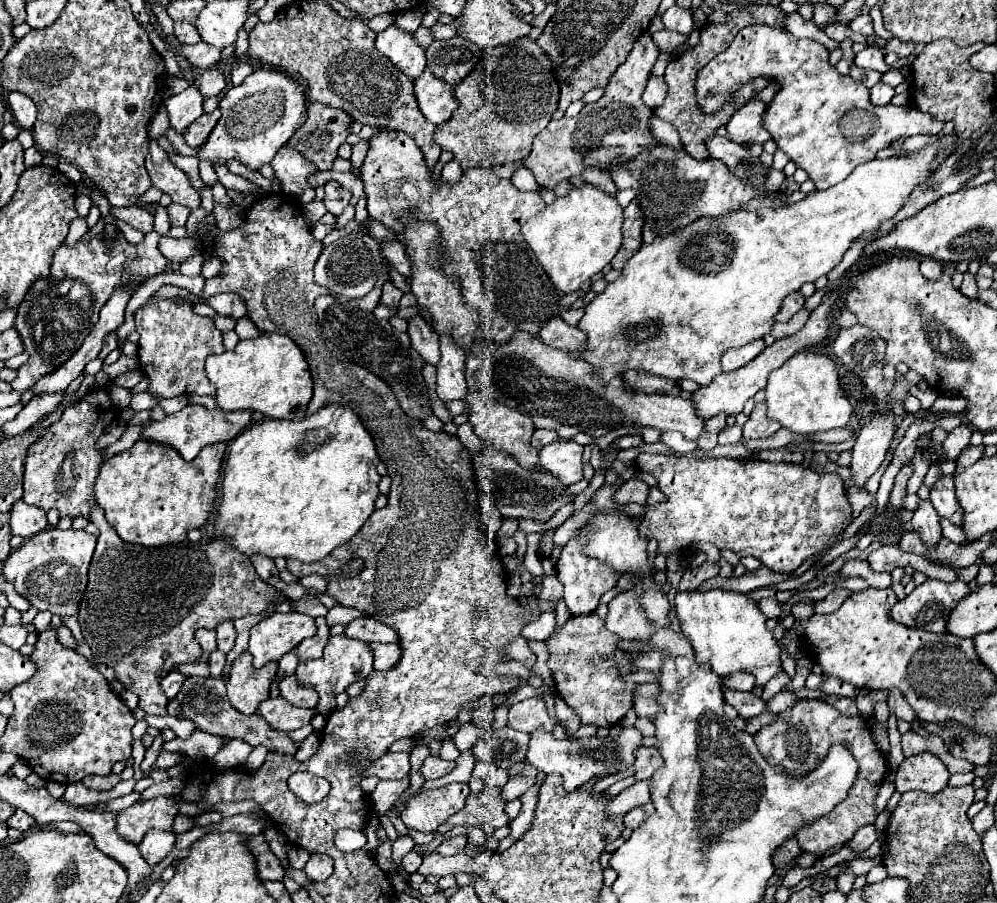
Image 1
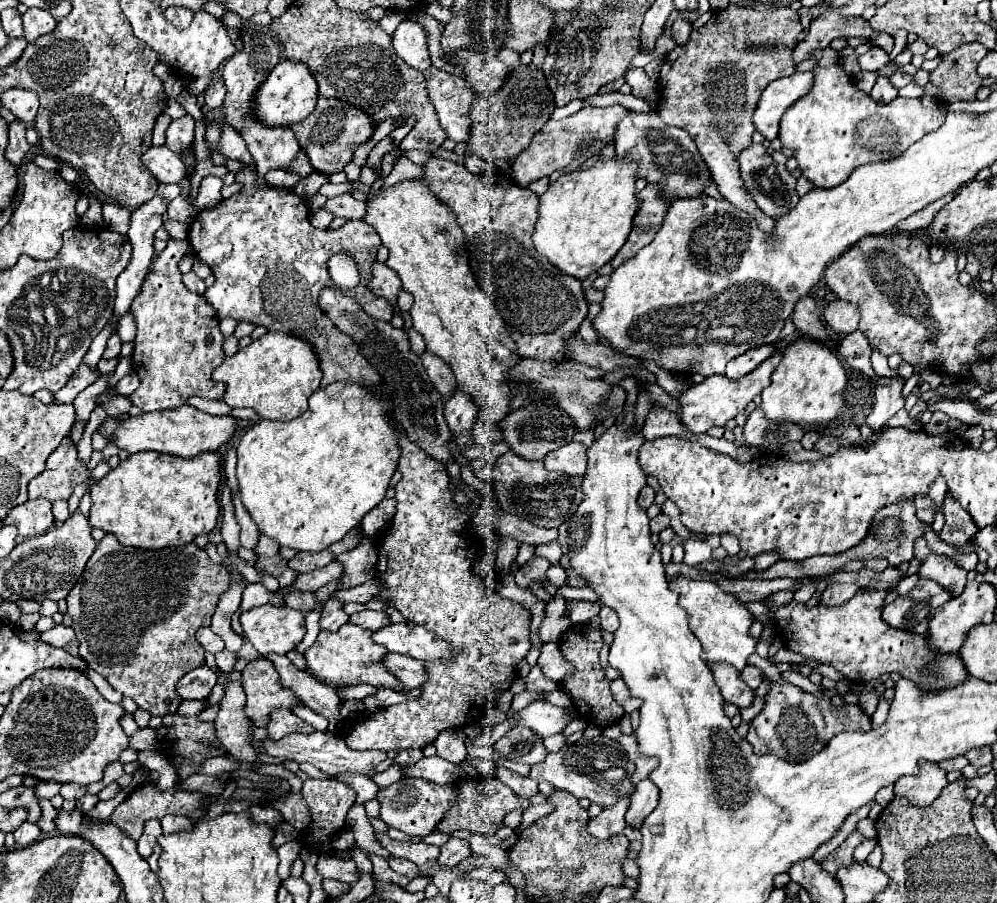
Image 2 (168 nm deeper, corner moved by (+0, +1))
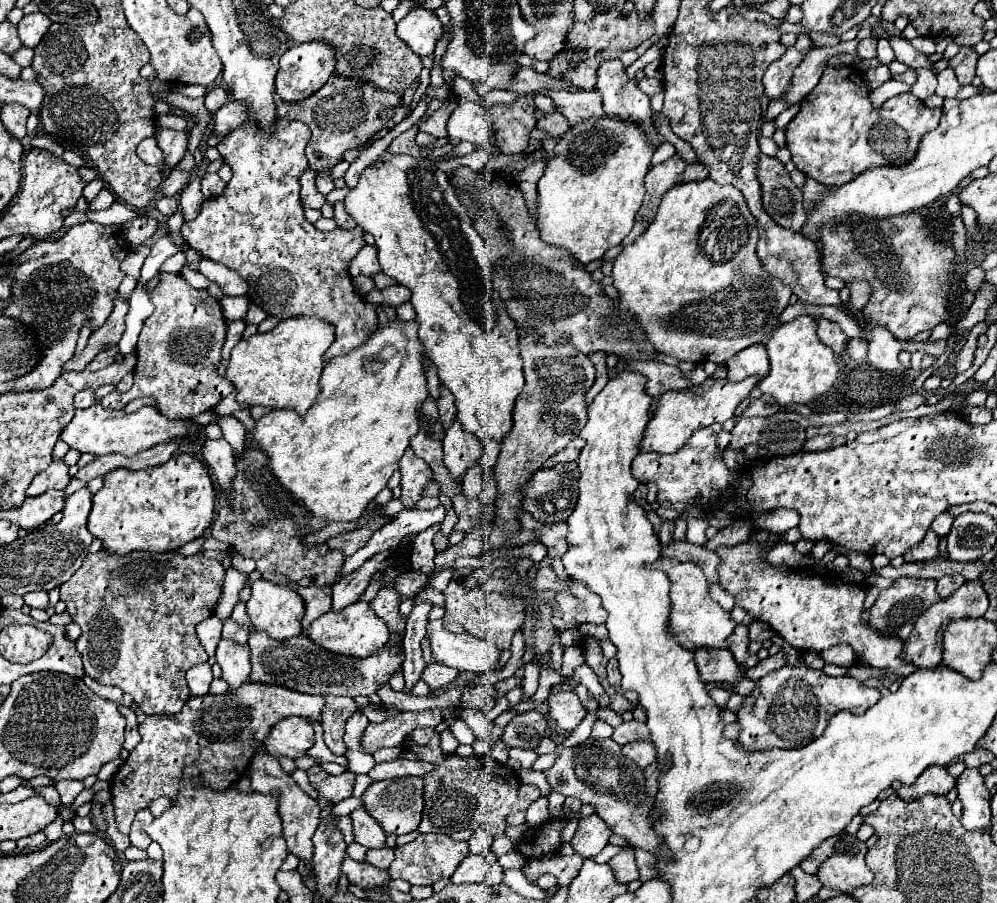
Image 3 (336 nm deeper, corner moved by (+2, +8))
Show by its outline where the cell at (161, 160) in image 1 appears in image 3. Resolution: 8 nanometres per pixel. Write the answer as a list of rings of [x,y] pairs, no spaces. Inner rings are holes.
[[[149,138],[149,140],[143,140],[139,146],[137,146],[137,156],[145,162],[145,164],[153,164],[157,168],[163,168],[165,162],[163,162],[163,152],[161,148],[157,146],[157,140],[155,138]]]

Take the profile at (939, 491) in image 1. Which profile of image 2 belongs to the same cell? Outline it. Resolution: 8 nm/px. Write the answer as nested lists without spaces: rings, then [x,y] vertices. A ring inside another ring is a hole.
[[[945,497],[943,503],[945,513],[945,527],[941,531],[941,541],[945,541],[951,547],[967,547],[973,545],[973,535],[979,531],[971,515],[957,503],[953,497]]]

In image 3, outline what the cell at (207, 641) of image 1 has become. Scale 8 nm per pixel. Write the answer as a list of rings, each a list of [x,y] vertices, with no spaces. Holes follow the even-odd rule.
[[[211,616],[211,618],[203,620],[201,624],[197,624],[197,636],[209,656],[215,656],[217,644],[221,640],[221,626],[223,626],[223,622],[217,616]]]

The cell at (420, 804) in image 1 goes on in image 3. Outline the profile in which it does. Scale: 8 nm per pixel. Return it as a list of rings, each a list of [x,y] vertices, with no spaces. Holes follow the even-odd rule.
[[[391,778],[391,780],[381,780],[381,782],[373,782],[365,794],[363,794],[363,802],[365,802],[365,810],[381,824],[385,826],[387,834],[407,834],[417,830],[419,822],[421,822],[421,810],[423,810],[423,778]]]

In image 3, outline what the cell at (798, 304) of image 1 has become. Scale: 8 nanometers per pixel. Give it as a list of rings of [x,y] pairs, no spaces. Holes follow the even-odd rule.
[[[815,318],[815,322],[817,322],[819,340],[823,340],[829,348],[833,348],[835,354],[841,354],[845,350],[847,338],[845,338],[843,330],[839,328],[839,324],[831,322],[831,320],[825,320],[825,318]]]

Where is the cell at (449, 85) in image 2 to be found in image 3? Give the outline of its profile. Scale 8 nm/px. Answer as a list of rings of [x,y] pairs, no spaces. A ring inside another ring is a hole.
[[[457,98],[457,108],[447,120],[447,134],[451,140],[467,140],[487,150],[493,148],[493,126],[485,124],[485,108],[477,102]]]

